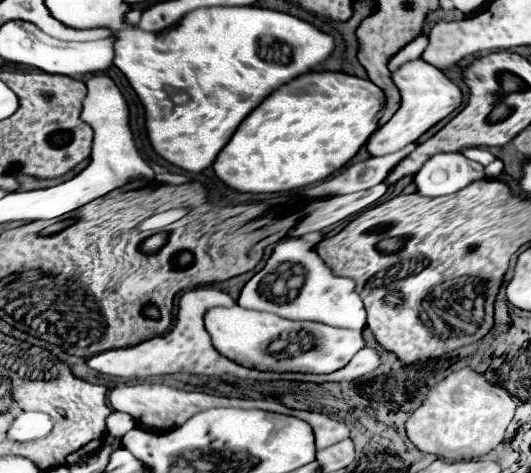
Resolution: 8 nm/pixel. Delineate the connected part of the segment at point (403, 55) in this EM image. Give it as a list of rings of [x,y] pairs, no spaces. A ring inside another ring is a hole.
[[[421,34],[415,40],[402,48],[388,63],[391,72],[396,71],[404,63],[416,60],[422,56],[429,44],[429,38],[426,34]]]

